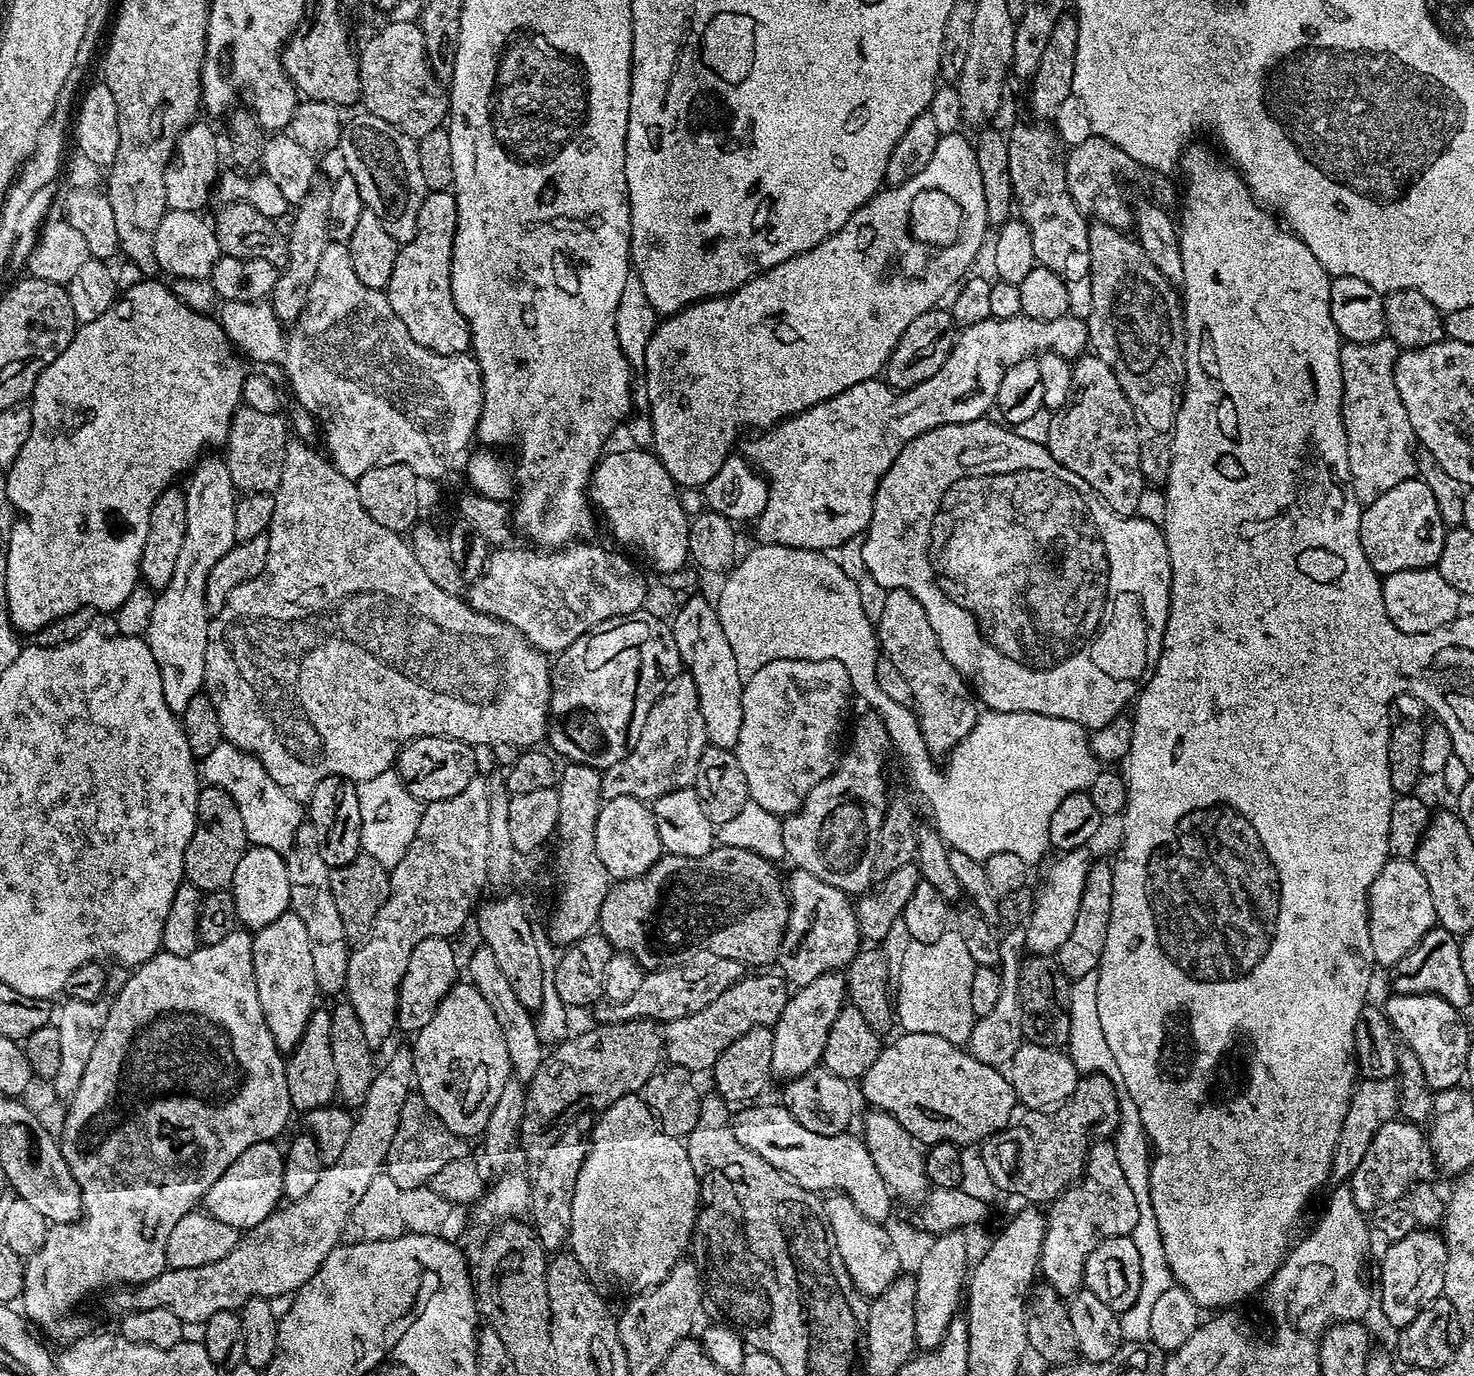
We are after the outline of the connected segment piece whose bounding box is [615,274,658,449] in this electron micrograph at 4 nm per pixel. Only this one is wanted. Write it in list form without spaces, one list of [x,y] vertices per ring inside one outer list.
[[[634,274],[629,275],[622,290],[622,295],[618,302],[618,308],[615,311],[615,334],[618,335],[619,345],[622,346],[624,357],[631,365],[633,373],[632,384],[632,402],[635,411],[631,413],[627,423],[630,432],[629,440],[635,447],[649,449],[653,443],[653,424],[651,418],[651,400],[649,398],[649,384],[647,379],[646,366],[646,348],[649,346],[650,338],[658,323],[658,314],[653,310],[645,290],[642,288],[641,280]]]

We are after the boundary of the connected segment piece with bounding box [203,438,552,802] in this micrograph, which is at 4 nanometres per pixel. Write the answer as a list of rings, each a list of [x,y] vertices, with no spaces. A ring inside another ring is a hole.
[[[292,438],[284,447],[282,478],[274,493],[274,518],[270,518],[266,533],[266,566],[262,566],[262,574],[234,586],[234,590],[228,592],[220,613],[208,621],[203,691],[210,702],[214,702],[214,710],[218,710],[224,740],[256,756],[266,774],[282,786],[290,798],[301,802],[312,797],[314,786],[318,786],[322,778],[341,776],[343,780],[353,782],[378,778],[378,774],[389,771],[395,765],[403,745],[423,736],[445,736],[473,746],[510,742],[521,750],[539,745],[536,743],[545,739],[550,719],[548,703],[552,693],[552,670],[549,657],[532,646],[516,626],[498,617],[479,613],[461,597],[451,596],[441,587],[434,586],[418,564],[409,541],[399,532],[378,526],[378,522],[366,514],[358,498],[355,480],[346,478],[323,451],[315,452],[312,446],[299,438]]]

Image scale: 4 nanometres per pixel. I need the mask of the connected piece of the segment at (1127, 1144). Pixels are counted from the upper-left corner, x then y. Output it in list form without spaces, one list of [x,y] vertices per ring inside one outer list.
[[[1124,1094],[1120,1096],[1120,1127],[1114,1137],[1118,1162],[1122,1162],[1122,1174],[1126,1174],[1126,1182],[1130,1182],[1130,1190],[1134,1190],[1134,1198],[1138,1202],[1138,1226],[1134,1226],[1131,1238],[1134,1246],[1138,1246],[1138,1258],[1142,1258],[1142,1286],[1134,1306],[1119,1313],[1120,1335],[1124,1340],[1146,1340],[1150,1337],[1150,1313],[1154,1310],[1154,1302],[1174,1283],[1172,1271],[1166,1262],[1166,1250],[1162,1244],[1162,1234],[1158,1230],[1158,1218],[1154,1216],[1154,1206],[1150,1200],[1150,1170],[1154,1155],[1152,1145],[1142,1126],[1142,1118],[1138,1114],[1138,1106],[1134,1106],[1134,1098]]]

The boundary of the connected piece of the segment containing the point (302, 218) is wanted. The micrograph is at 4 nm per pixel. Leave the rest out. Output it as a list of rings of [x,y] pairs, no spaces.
[[[324,178],[319,179],[306,194],[306,198],[302,198],[299,204],[295,205],[294,230],[288,236],[288,257],[284,267],[279,269],[277,281],[274,282],[270,295],[270,303],[276,319],[281,322],[299,321],[304,315],[304,306],[310,299],[319,259],[322,258],[325,246],[330,242],[328,238],[330,190],[329,181],[327,179],[324,181]]]

